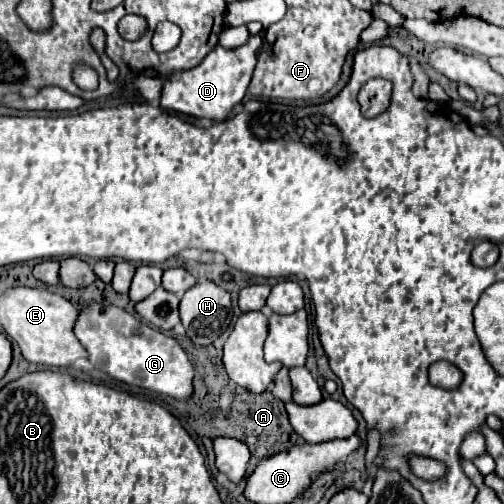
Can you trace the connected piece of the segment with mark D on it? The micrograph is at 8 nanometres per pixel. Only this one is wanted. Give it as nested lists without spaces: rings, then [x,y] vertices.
[[[260,34],[250,36],[244,46],[238,48],[222,48],[216,46],[202,62],[200,66],[188,70],[188,72],[176,72],[176,76],[168,76],[164,80],[164,90],[160,98],[160,106],[166,110],[176,110],[182,114],[190,114],[196,118],[210,118],[216,122],[226,120],[234,106],[242,102],[246,88],[250,84],[258,52],[262,48]]]

